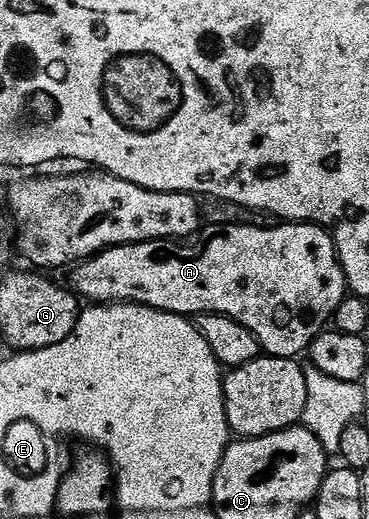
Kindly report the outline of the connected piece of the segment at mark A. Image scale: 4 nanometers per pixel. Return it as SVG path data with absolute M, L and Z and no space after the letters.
M285 221L281 227L253 227L243 223L229 223L226 227L206 226L196 237L188 241L174 241L171 239L156 239L150 243L127 243L124 247L110 247L101 252L100 255L94 255L80 268L81 276L78 277L77 283L81 286L80 294L86 295L89 301L97 305L106 303L141 303L144 307L153 307L157 311L170 311L176 315L186 317L196 317L198 315L222 315L231 317L239 321L259 341L262 352L267 355L274 355L280 359L297 359L304 356L313 343L316 335L321 334L330 326L335 312L339 305L347 298L347 284L345 274L341 268L341 262L337 256L337 247L333 243L333 236L323 227L318 227L315 223L299 223L296 221Z

